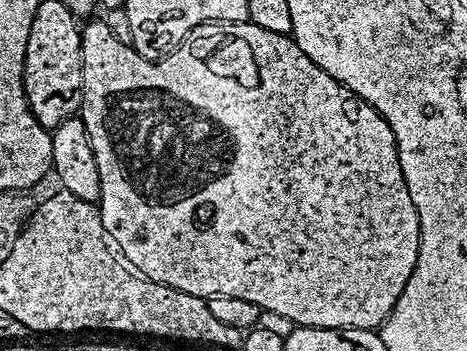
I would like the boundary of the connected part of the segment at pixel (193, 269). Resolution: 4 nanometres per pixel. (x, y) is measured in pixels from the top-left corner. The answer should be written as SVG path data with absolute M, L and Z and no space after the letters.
M104 20L84 23L81 31L81 67L83 68L83 88L81 89L81 108L79 116L87 128L87 136L91 140L91 152L95 152L95 164L99 164L99 184L101 185L101 197L99 209L103 228L115 236L115 244L151 280L159 284L167 284L179 292L187 292L191 296L199 296L206 300L215 296L239 296L239 300L251 300L263 310L279 312L279 316L287 316L298 326L318 326L319 328L335 328L336 330L377 330L387 320L389 313L395 308L403 288L407 288L407 280L411 280L411 272L417 263L419 256L419 244L421 243L421 229L419 228L419 212L415 212L415 204L411 204L411 192L407 192L407 184L403 180L403 168L399 168L399 152L395 144L395 136L387 124L387 120L381 118L381 113L371 104L364 102L355 92L351 92L343 84L339 84L323 68L319 68L305 55L305 53L294 44L292 37L288 34L276 34L267 32L267 28L259 28L255 23L247 22L204 22L199 24L189 33L181 45L176 46L165 58L151 59L139 56L132 45L119 40L107 28Z

